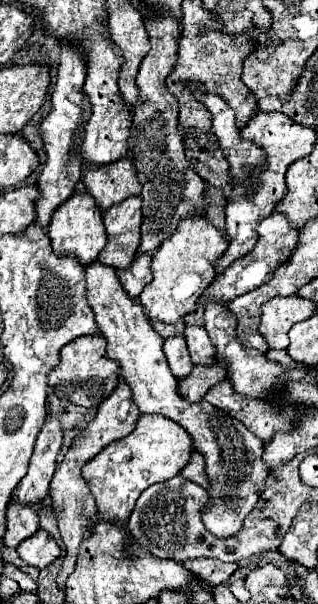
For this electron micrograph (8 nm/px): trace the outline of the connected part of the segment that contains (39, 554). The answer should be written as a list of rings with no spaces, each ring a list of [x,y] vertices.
[[[38,530],[38,532],[34,532],[34,536],[22,540],[22,544],[16,550],[26,564],[36,566],[40,570],[46,568],[48,564],[52,564],[60,556],[60,548],[58,548],[56,540],[44,530]]]

